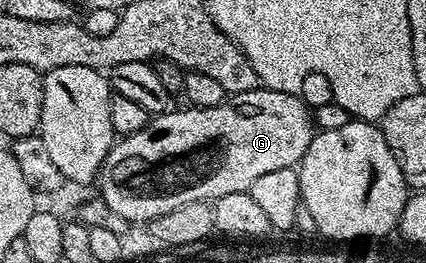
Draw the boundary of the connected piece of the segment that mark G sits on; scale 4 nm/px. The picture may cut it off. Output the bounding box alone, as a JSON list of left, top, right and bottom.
[97,85,313,225]

